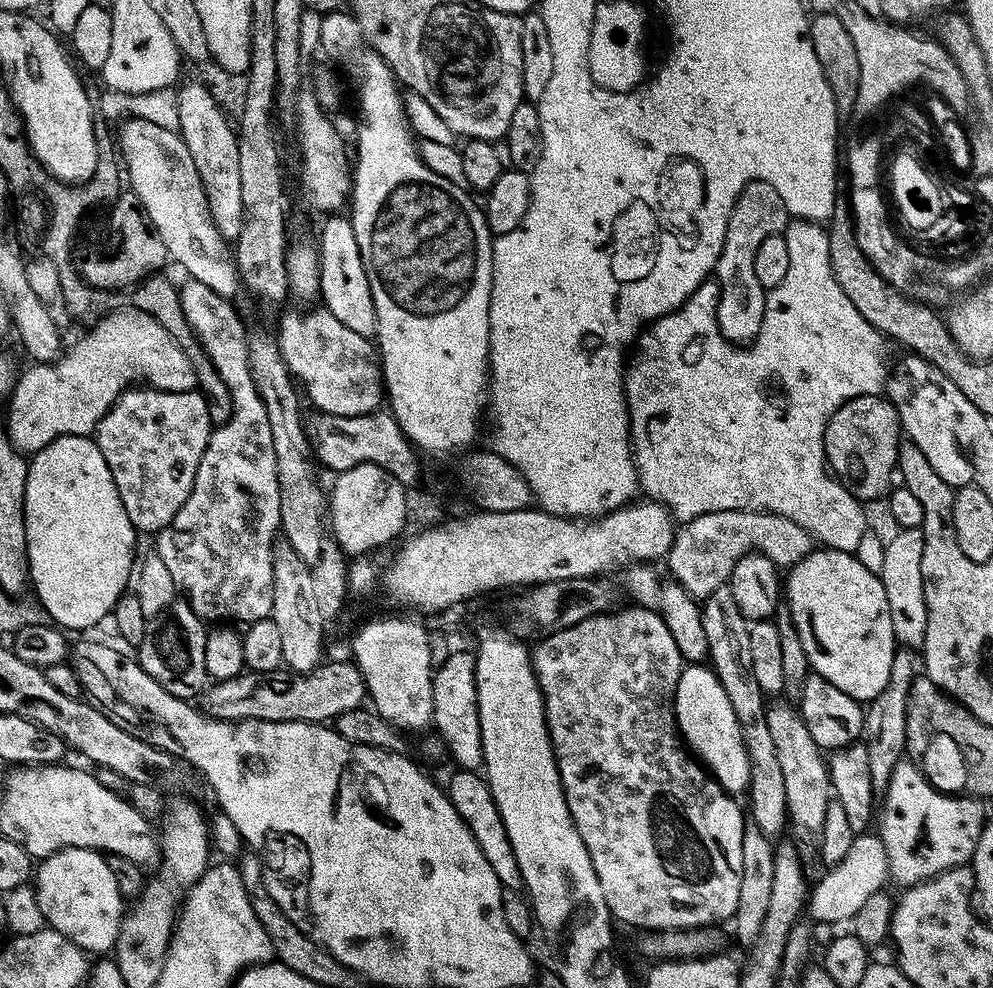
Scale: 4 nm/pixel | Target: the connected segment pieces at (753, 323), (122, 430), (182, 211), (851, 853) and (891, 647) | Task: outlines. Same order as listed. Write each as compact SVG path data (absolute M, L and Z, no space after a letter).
M751 180L736 199L714 273L718 285L716 325L733 346L744 346L755 340L764 321L766 290L758 278L754 278L754 257L758 254L758 246L762 246L766 238L781 235L789 223L790 209L785 193L766 182Z
M132 386L121 392L120 399L112 405L112 409L96 423L96 445L110 466L122 506L126 506L126 514L137 533L159 533L171 522L174 514L182 510L186 498L190 498L202 454L206 454L206 446L214 431L212 412L202 392L163 392L151 386Z
M128 118L120 125L118 148L122 153L122 164L126 169L126 180L132 183L132 192L140 199L143 215L147 216L157 234L166 242L169 257L177 260L188 271L191 279L210 286L216 293L232 298L240 285L240 269L236 262L229 241L225 240L218 226L212 221L208 209L208 198L204 193L204 183L198 174L198 166L194 166L194 158L190 158L190 150L186 150L186 142L179 131L154 126L154 122L143 119Z
M856 834L846 856L833 865L824 875L818 886L811 889L808 898L808 912L818 922L826 924L849 923L869 900L870 896L881 891L888 882L888 855L886 846L879 835Z
M823 550L824 552L809 551L808 555L796 564L791 565L789 576L786 576L786 600L792 603L792 620L796 623L796 636L800 639L800 644L804 647L804 656L812 663L811 671L815 675L821 676L822 679L830 681L834 686L838 686L838 690L842 690L846 695L853 696L855 700L861 702L871 702L877 695L887 686L890 678L891 662L895 657L898 649L896 636L898 630L892 625L892 615L890 614L890 606L886 598L886 590L884 583L881 582L879 575L871 572L860 562L853 553L845 550Z

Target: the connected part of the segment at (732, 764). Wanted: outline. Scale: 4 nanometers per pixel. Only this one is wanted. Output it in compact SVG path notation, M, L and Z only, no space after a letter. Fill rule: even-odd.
M685 667L681 671L680 681L676 687L674 719L678 725L679 735L686 741L687 747L703 761L707 771L725 792L743 793L749 787L753 766L749 760L741 725L726 690L711 667Z

